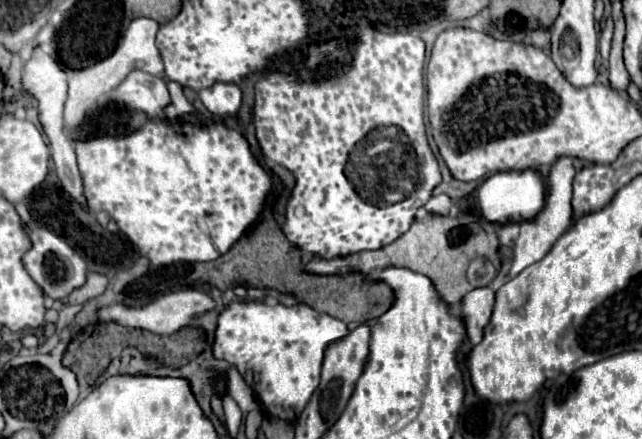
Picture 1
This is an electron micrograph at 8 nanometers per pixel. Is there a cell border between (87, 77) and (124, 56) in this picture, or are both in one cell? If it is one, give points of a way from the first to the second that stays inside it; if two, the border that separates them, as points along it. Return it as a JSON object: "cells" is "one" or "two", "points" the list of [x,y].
{"cells":"one","points":[[106,69]]}

